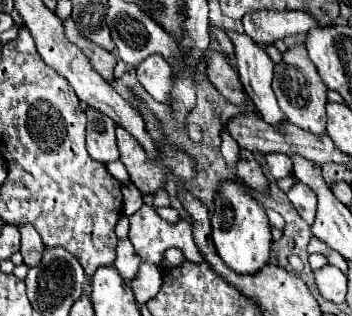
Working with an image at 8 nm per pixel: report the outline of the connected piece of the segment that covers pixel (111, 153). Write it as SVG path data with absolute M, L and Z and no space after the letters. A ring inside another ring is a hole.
M94 107L86 109L88 125L86 125L86 149L92 159L110 163L120 159L120 151L116 145L116 123L108 119L108 115L100 115Z

